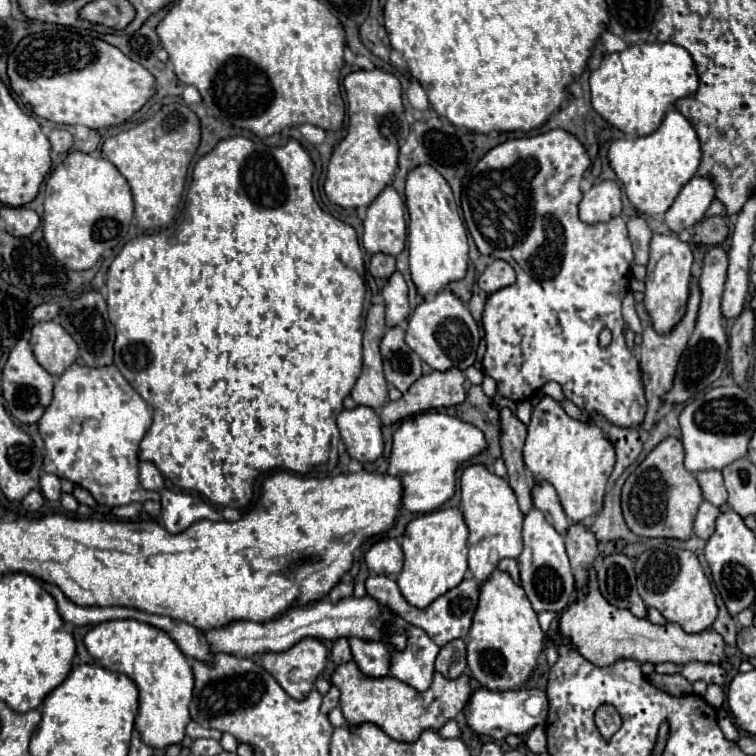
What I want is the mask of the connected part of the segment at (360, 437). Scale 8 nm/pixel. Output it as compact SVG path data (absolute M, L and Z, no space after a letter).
M358 406L354 410L342 410L338 428L346 450L354 460L366 464L382 456L382 422L372 408Z

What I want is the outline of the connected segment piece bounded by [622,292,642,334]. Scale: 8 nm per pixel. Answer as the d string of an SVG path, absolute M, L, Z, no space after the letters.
M628 292L626 298L624 298L624 304L622 304L622 314L624 314L624 320L626 324L636 332L636 334L642 334L642 322L636 314L636 308L634 308L634 294Z

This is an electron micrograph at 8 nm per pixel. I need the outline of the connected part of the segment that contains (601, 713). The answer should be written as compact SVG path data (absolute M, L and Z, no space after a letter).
M600 706L596 710L596 726L604 738L610 738L610 730L618 730L622 724L616 710L608 710L608 706Z

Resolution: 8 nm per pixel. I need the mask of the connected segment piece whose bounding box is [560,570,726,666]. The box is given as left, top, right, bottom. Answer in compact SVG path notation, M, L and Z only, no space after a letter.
M590 572L590 582L588 582L588 596L572 604L560 618L560 634L570 640L578 648L578 652L594 662L596 666L610 666L612 662L620 658L632 658L638 662L674 662L674 664L686 664L692 660L700 662L710 662L710 664L720 664L726 660L724 654L724 640L718 632L714 630L704 630L698 634L688 634L684 632L678 624L666 624L666 626L656 626L650 620L636 618L630 614L630 610L620 610L616 606L610 606L604 596L598 590L596 584L596 572Z

